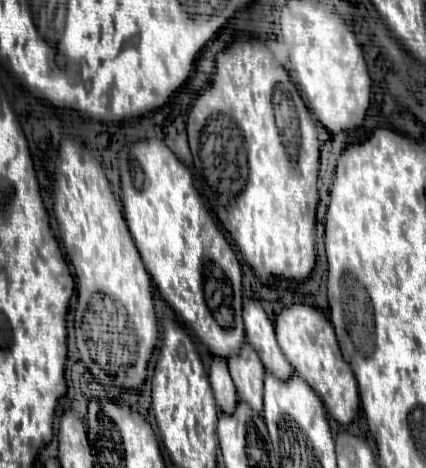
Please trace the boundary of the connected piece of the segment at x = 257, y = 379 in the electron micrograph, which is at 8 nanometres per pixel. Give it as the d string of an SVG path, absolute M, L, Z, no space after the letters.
M248 343L242 345L238 355L232 355L232 359L226 359L230 377L236 385L238 399L248 403L256 413L262 413L262 389L264 389L264 367L260 363L260 357Z

